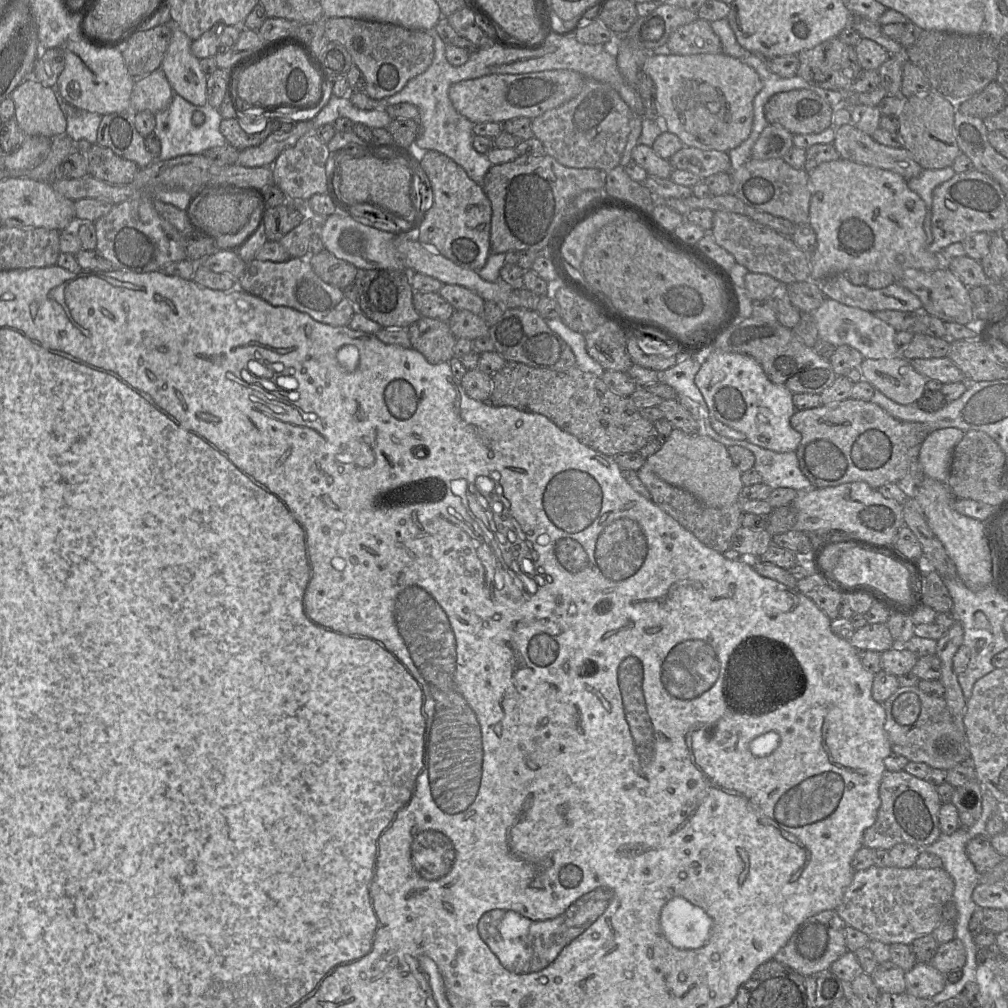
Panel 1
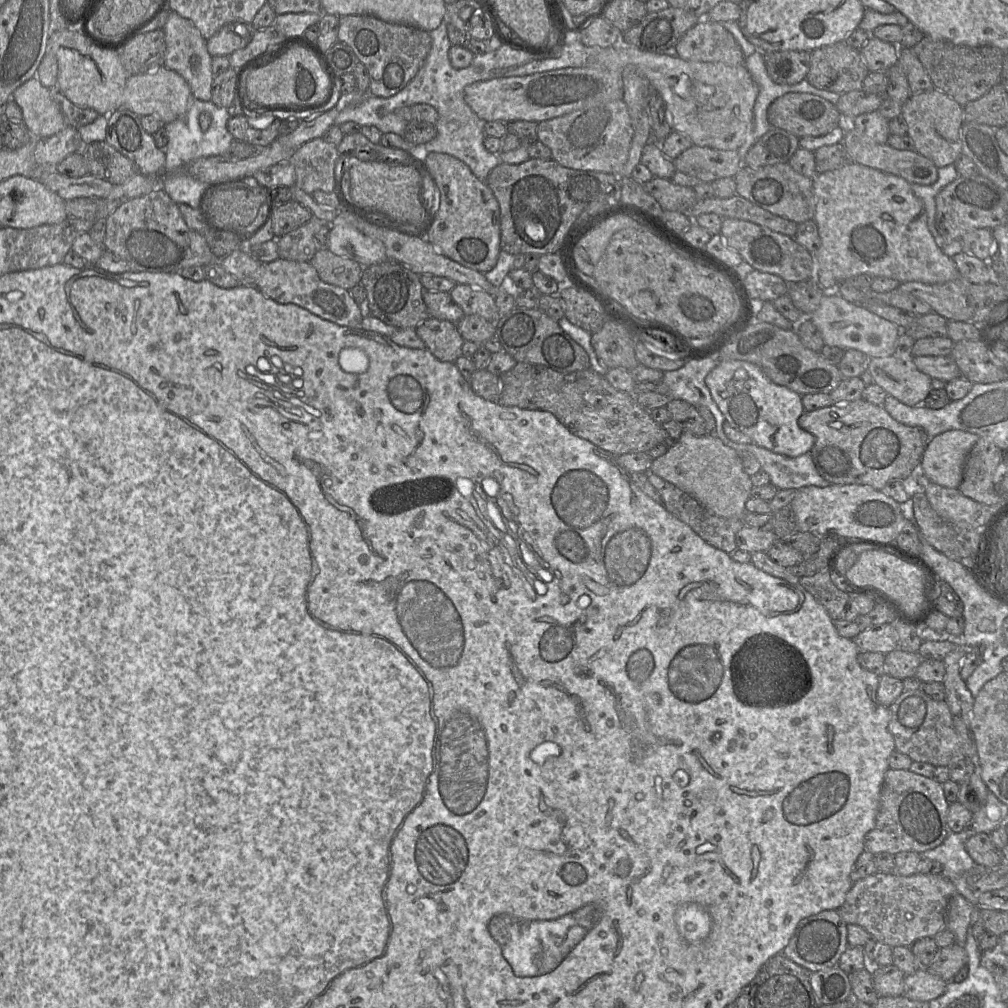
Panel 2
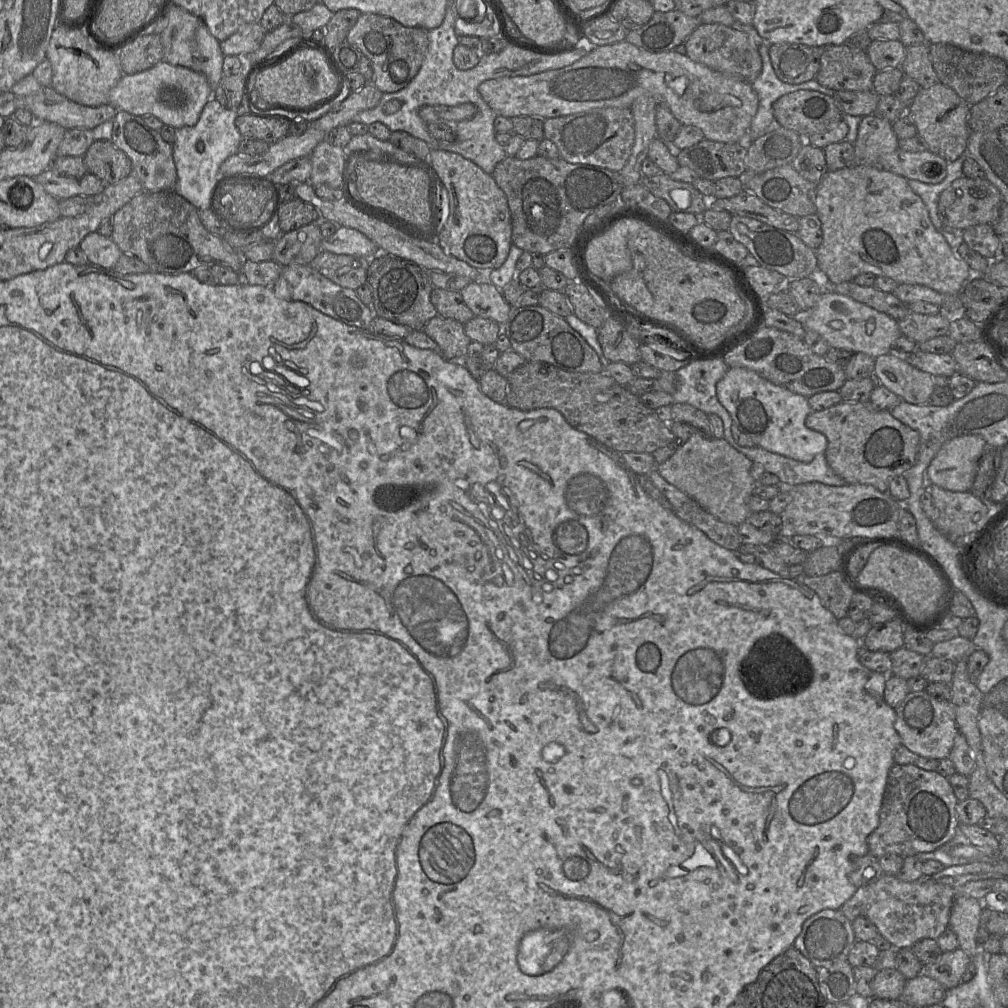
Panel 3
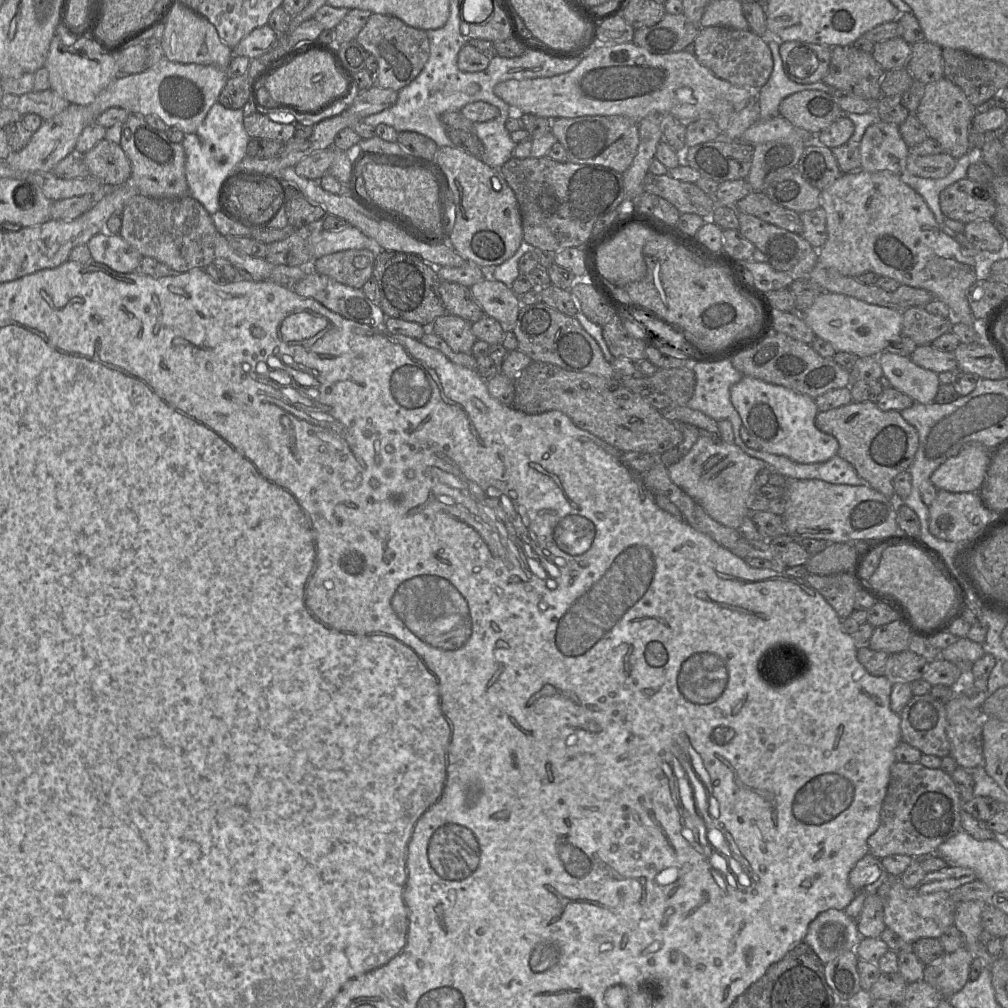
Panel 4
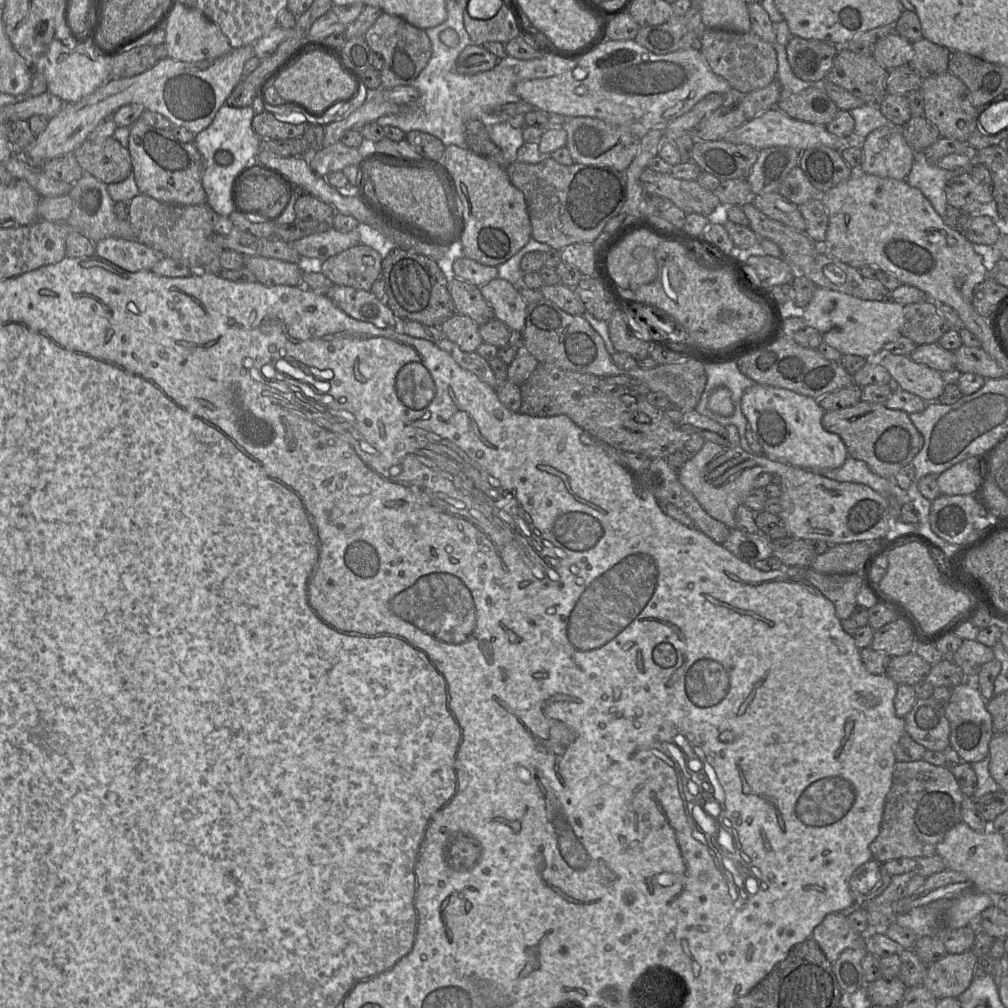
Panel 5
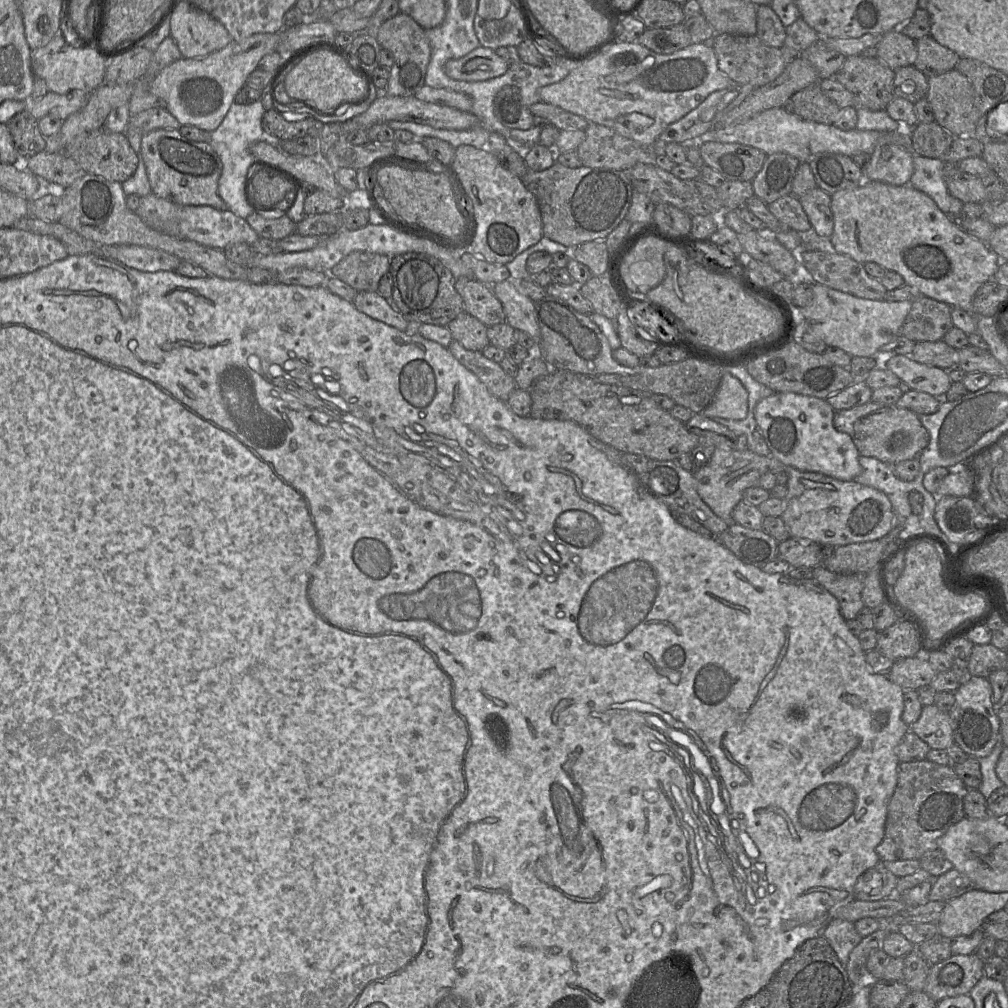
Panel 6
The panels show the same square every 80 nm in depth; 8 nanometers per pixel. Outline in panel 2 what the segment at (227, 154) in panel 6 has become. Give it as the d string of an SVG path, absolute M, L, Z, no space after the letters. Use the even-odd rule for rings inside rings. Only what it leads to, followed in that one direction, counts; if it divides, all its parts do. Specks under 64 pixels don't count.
M193 98L183 116L163 125L168 143L165 148L164 177L160 180L160 187L177 204L183 203L199 209L201 196L208 185L189 175L185 167L197 158L227 155L230 144L234 140L227 130L227 122L230 118L227 108L217 107L211 100L201 101ZM202 113L210 116L210 124L206 131L203 131L199 124L199 116Z

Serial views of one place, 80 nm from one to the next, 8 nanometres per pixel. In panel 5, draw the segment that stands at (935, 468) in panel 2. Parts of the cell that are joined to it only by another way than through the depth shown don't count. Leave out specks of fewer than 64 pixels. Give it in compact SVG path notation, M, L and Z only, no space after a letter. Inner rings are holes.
M969 457L937 477L941 494L977 495L981 488L979 457Z

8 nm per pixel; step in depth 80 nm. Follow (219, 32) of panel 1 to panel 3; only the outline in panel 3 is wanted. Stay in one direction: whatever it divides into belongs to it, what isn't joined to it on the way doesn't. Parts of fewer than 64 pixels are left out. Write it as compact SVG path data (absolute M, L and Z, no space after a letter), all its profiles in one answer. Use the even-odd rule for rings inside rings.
M259 23L242 25L234 34L220 42L224 56L243 57L256 51L267 31Z

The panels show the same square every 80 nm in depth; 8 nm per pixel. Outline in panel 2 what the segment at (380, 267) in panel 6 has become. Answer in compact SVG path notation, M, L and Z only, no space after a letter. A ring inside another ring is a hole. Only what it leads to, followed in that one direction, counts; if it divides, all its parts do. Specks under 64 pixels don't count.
M318 250L310 261L320 279L328 284L350 290L361 280L363 266L358 262L332 253Z

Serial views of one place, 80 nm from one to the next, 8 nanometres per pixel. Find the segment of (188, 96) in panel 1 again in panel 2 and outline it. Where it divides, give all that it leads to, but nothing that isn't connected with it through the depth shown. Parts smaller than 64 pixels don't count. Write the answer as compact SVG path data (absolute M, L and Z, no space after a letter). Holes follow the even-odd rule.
M173 11L170 12L163 31L166 43L163 65L186 80L195 99L210 101L214 76L211 70L212 56L207 50L207 40L203 38L200 31L190 20Z

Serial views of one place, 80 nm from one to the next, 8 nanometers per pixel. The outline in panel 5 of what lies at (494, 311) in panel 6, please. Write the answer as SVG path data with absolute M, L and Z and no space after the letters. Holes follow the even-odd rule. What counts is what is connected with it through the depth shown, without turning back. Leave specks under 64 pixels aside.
M456 277L448 281L448 291L453 299L456 313L470 317L478 325L493 318L493 308L488 304L480 288Z

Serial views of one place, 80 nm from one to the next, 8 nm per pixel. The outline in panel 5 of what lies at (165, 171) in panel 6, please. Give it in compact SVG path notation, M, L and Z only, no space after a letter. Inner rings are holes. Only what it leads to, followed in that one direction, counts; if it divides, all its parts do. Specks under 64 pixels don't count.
M137 120L130 126L127 149L140 194L178 205L206 203L206 193L202 186L204 164L194 142L182 142L171 129L159 129Z

